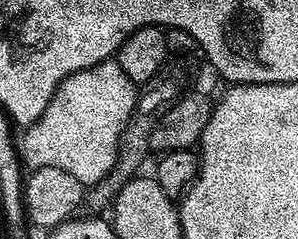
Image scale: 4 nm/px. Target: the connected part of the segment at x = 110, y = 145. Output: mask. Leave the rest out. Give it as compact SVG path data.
M116 59L71 74L55 90L47 110L24 129L25 137L19 140L24 163L30 169L55 166L86 186L99 183L117 165L119 138L137 104L137 93Z

